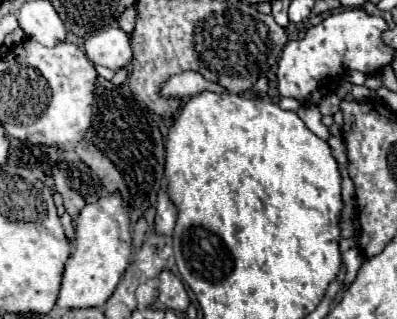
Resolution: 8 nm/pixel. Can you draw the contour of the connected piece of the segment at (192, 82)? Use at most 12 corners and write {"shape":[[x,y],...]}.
{"shape":[[196,71],[174,75],[162,85],[162,95],[188,99],[212,91],[222,93],[218,83],[206,81]]}

